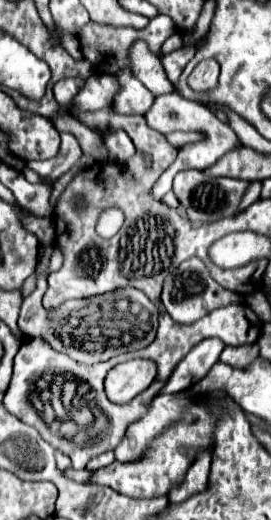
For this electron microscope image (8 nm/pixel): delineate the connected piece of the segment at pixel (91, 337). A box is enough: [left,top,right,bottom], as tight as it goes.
[19,275,159,363]

